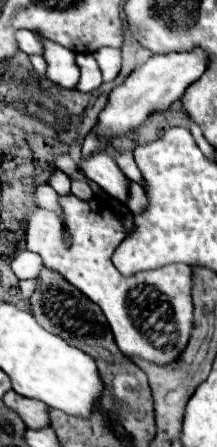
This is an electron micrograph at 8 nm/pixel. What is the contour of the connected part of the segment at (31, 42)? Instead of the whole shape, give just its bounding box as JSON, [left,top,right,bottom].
[16,30,44,56]

